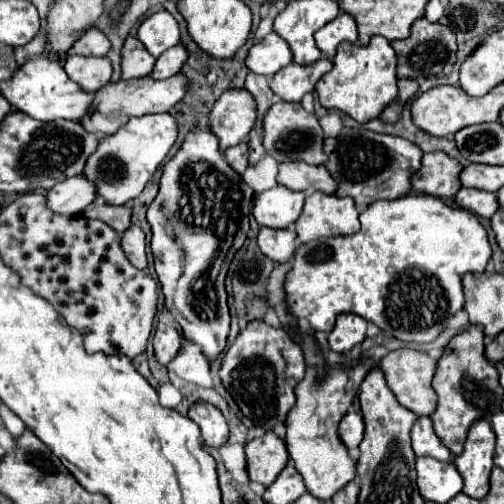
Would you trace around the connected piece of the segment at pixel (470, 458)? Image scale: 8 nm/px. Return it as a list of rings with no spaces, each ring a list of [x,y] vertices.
[[[478,420],[468,430],[464,452],[454,460],[462,474],[462,492],[472,498],[484,498],[490,490],[490,470],[494,456],[494,430],[486,420]]]

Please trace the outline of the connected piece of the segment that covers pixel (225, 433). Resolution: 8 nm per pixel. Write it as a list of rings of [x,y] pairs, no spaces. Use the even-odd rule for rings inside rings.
[[[196,402],[190,406],[188,416],[200,426],[202,440],[206,446],[220,448],[228,442],[228,438],[230,438],[228,424],[216,406],[212,406],[208,402]]]

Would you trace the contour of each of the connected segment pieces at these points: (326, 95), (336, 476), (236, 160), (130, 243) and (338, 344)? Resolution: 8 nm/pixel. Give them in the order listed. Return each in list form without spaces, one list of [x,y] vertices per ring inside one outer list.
[[[372,36],[368,46],[342,42],[334,56],[334,66],[320,82],[316,82],[316,94],[324,108],[336,108],[354,118],[356,122],[368,122],[378,118],[384,106],[396,100],[396,54],[390,42],[382,36]]]
[[[364,360],[352,368],[328,368],[320,382],[316,378],[316,370],[306,368],[304,380],[296,386],[296,406],[286,418],[286,448],[310,494],[322,502],[330,502],[338,490],[356,478],[356,462],[348,456],[348,448],[340,442],[338,422],[348,412],[370,366],[370,360]]]
[[[238,144],[238,146],[232,146],[232,148],[228,148],[226,152],[224,152],[224,158],[226,158],[226,162],[238,172],[238,174],[242,174],[244,170],[246,170],[246,166],[248,166],[248,144]]]
[[[130,226],[130,228],[122,234],[122,248],[124,248],[126,256],[130,258],[130,262],[132,262],[136,268],[146,268],[146,266],[148,266],[144,232],[142,232],[140,226]]]
[[[340,314],[336,318],[336,326],[328,334],[330,350],[334,352],[352,350],[356,344],[360,344],[366,338],[366,326],[368,322],[358,314]]]

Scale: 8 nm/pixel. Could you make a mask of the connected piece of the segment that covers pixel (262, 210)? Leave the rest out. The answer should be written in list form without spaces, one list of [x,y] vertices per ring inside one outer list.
[[[274,186],[254,196],[252,214],[260,226],[288,228],[300,216],[304,206],[304,192],[292,192],[286,186]]]

